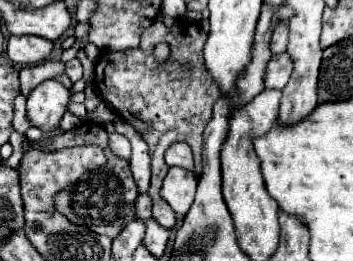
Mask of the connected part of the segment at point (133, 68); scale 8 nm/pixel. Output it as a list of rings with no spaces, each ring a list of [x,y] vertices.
[[[154,20],[148,30],[142,34],[142,46],[130,50],[130,52],[118,52],[114,56],[102,54],[98,64],[96,64],[96,78],[94,86],[128,124],[136,128],[136,132],[142,136],[142,140],[150,148],[150,158],[152,158],[152,180],[148,194],[152,196],[152,218],[164,226],[166,230],[172,230],[176,224],[176,216],[170,210],[170,206],[160,198],[160,186],[162,178],[166,174],[166,162],[164,162],[164,152],[174,144],[174,142],[186,142],[192,148],[194,154],[194,166],[196,172],[202,172],[202,132],[212,118],[212,106],[220,94],[218,84],[210,76],[210,72],[204,66],[204,44],[208,38],[208,32],[192,26],[192,48],[186,44],[178,44],[180,52],[178,58],[186,60],[174,60],[172,56],[166,62],[156,62],[154,46],[160,42],[166,42],[172,46],[172,52],[176,52],[174,42],[168,40],[168,34],[176,32],[176,28],[168,28],[162,20]]]

